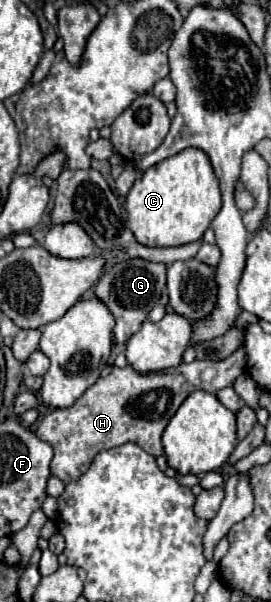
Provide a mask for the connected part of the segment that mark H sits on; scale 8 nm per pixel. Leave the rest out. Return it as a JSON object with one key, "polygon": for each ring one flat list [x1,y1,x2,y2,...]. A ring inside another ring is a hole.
{"polygon":[[245,346,237,348,229,358,219,360,215,364,207,364,207,360,193,360,191,364,181,362,177,368,139,374,131,366,117,368,113,366,105,378,99,378,73,406,69,408,53,408,45,414,37,428,37,436,49,442,55,450,51,460,51,474,61,478,63,482,77,480,91,464,97,452,121,446,125,442,133,442,141,446,151,456,163,454,163,430,169,420,175,416,177,408,183,400,195,390,207,390,217,394,219,390,231,386,237,376,245,374,247,352],[205,368,213,368,217,372,211,384,203,384,199,374]]}

